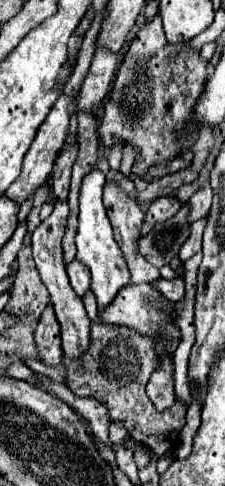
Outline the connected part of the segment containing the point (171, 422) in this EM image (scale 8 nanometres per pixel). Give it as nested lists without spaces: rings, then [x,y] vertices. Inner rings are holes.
[[[95,321],[91,323],[91,347],[85,357],[79,361],[71,361],[63,357],[67,365],[67,385],[79,397],[95,397],[101,399],[109,407],[111,421],[123,421],[129,437],[153,449],[157,455],[173,449],[179,431],[185,425],[185,407],[177,401],[169,411],[159,413],[153,403],[145,395],[145,385],[157,365],[155,345],[149,337],[139,335],[133,329]]]

